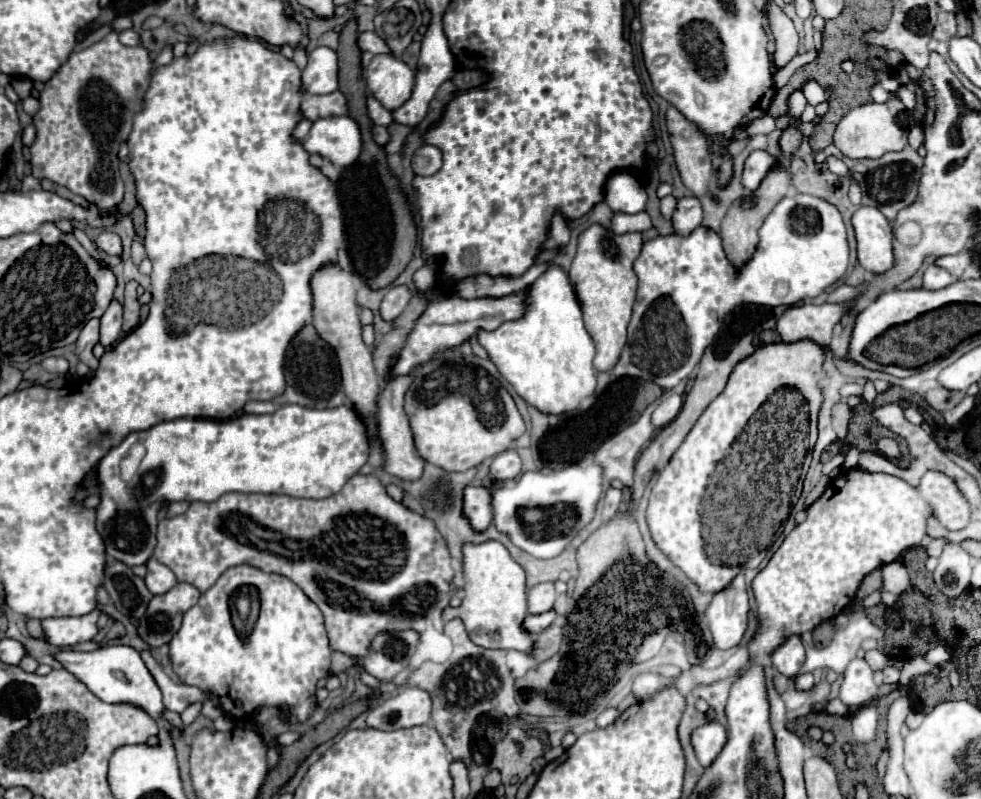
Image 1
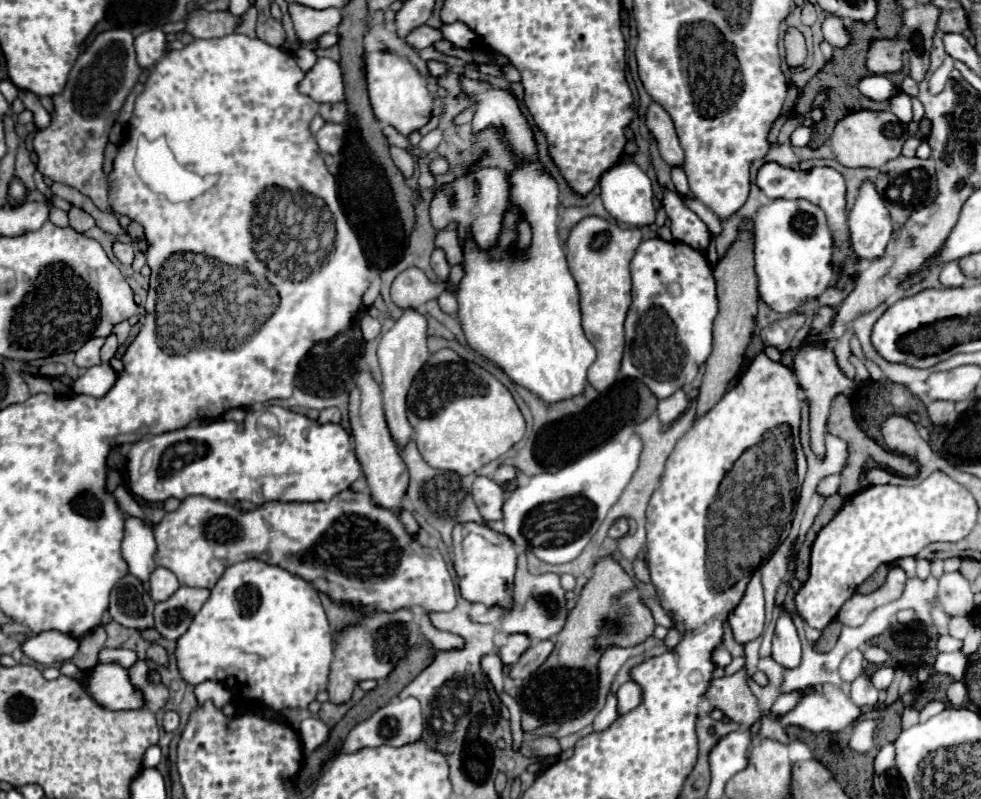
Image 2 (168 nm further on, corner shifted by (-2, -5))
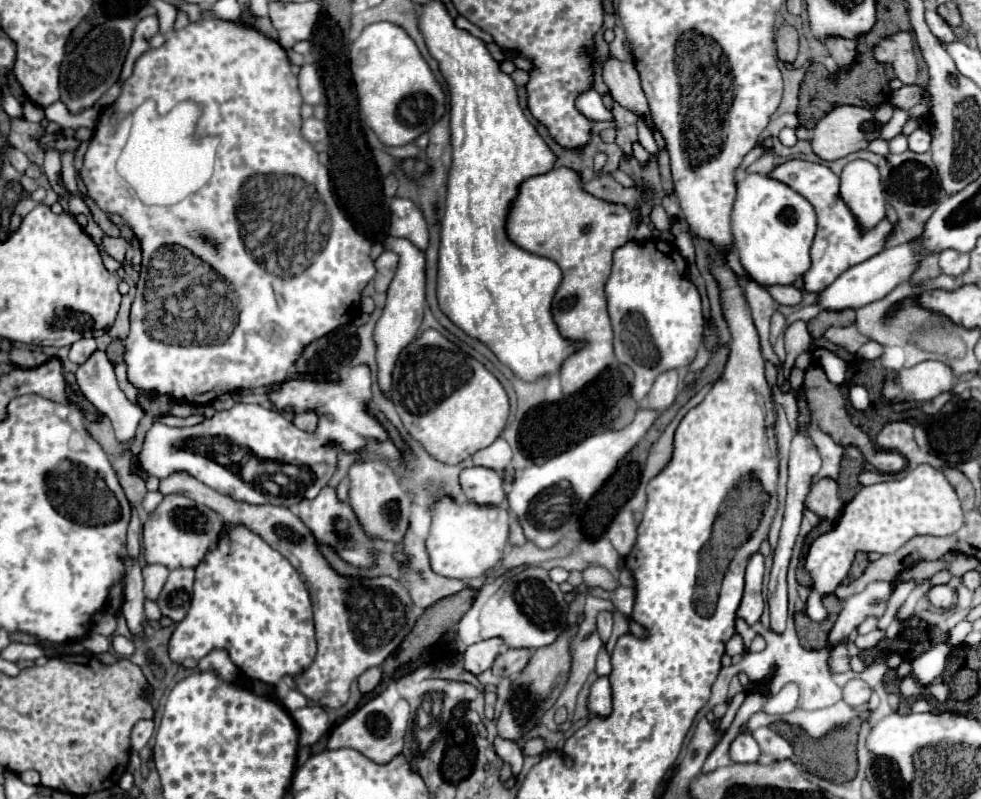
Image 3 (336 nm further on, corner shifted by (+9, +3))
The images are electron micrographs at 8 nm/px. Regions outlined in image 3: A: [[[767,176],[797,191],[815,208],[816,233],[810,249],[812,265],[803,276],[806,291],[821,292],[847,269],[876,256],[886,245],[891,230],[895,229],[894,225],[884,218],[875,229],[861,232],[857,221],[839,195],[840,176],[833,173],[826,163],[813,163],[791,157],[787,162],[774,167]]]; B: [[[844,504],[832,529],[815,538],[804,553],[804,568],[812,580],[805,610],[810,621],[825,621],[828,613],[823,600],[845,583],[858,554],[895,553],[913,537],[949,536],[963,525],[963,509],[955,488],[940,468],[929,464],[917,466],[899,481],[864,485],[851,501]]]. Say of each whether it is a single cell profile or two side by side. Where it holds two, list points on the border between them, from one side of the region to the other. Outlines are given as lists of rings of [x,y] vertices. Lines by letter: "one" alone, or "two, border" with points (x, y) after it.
A: one
B: one

